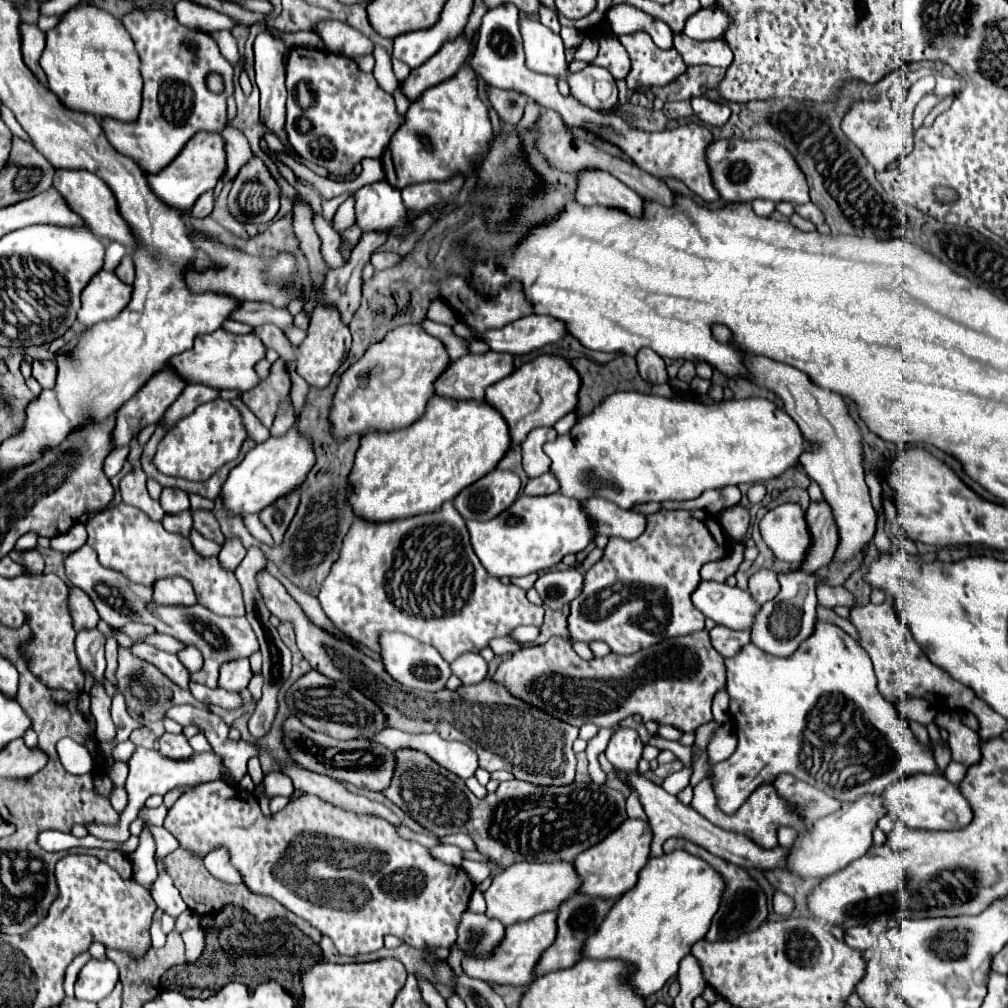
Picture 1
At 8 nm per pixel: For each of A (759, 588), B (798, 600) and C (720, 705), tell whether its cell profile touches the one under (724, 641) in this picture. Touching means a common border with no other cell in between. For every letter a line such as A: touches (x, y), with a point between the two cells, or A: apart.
A: apart
B: touches (750, 636)
C: apart

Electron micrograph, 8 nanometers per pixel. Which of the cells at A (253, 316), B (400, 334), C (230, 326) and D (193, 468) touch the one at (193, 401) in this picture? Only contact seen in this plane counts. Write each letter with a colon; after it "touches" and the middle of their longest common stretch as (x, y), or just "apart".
A: apart
B: apart
C: apart
D: touches (193, 410)

